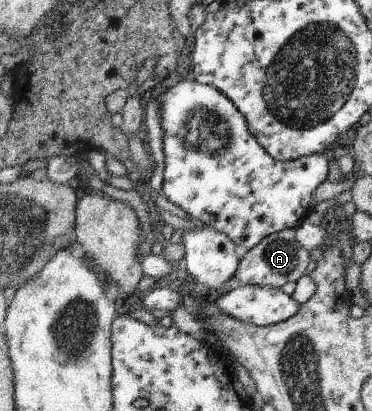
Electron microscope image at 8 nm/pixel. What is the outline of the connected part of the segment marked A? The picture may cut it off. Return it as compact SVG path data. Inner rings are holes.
M285 229L279 233L265 237L255 248L249 250L236 270L236 278L243 284L259 285L260 287L273 287L280 289L287 282L297 282L307 270L311 254L296 239L296 229Z

